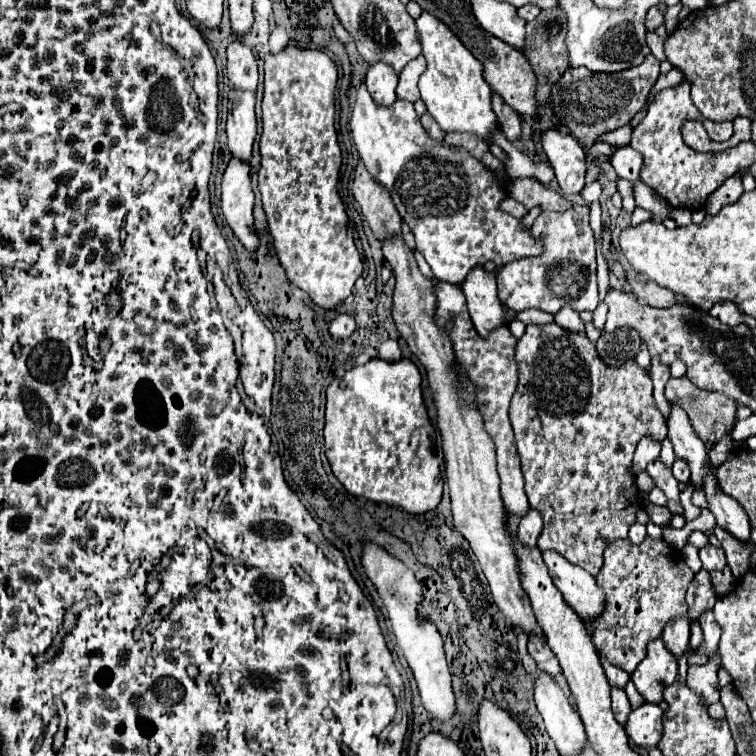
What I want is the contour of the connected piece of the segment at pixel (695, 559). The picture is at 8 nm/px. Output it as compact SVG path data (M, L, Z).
M687 543L685 547L683 547L683 557L685 557L685 563L689 565L689 569L691 571L699 571L701 569L701 559L699 559L699 549L695 547L695 545L691 545L691 543Z

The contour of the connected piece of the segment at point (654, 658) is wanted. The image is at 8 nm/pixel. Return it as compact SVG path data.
M657 637L647 647L647 657L637 665L631 675L637 691L649 703L663 701L665 685L671 685L677 677L677 657L665 647L663 639Z

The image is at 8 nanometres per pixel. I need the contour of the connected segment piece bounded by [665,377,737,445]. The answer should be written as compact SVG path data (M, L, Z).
M671 377L665 385L665 397L669 403L677 403L687 411L695 433L705 443L711 443L711 445L717 443L733 427L733 419L735 419L735 411L737 411L735 401L723 393L717 393L717 391L703 391L703 389L695 387L687 377L681 377L681 379Z

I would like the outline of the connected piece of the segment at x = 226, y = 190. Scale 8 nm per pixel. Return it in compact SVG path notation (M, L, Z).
M231 157L227 163L221 181L221 209L229 227L245 249L255 251L259 237L253 227L253 191L247 161Z

